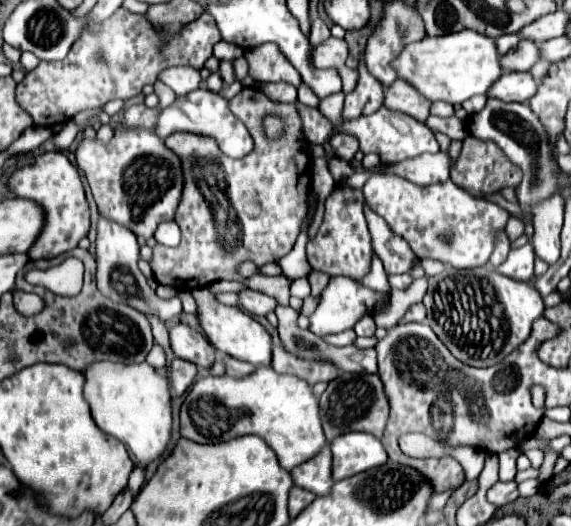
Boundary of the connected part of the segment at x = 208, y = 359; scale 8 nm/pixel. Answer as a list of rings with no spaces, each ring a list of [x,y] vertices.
[[[178,323],[170,329],[170,347],[176,357],[194,363],[200,369],[208,369],[214,363],[214,347],[190,325]]]

